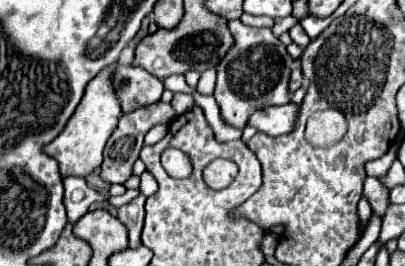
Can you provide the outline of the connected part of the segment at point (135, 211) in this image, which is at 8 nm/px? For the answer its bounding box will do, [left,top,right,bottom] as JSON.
[117,194,147,248]

